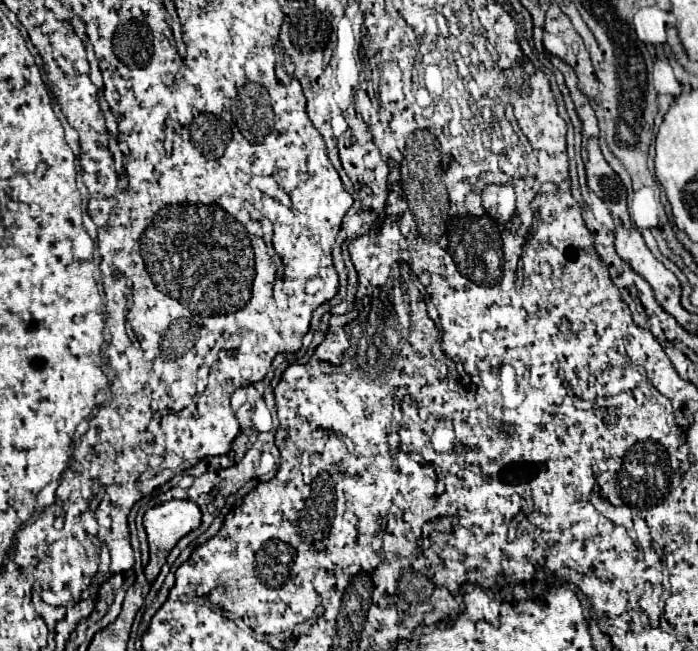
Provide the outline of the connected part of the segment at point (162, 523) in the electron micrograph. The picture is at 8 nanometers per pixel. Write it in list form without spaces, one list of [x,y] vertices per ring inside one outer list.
[[[168,500],[168,502],[162,502],[154,508],[150,508],[144,514],[144,528],[146,528],[148,544],[150,544],[150,562],[144,570],[148,582],[156,580],[160,568],[166,564],[166,558],[168,558],[170,550],[176,546],[176,542],[180,538],[184,538],[186,534],[190,534],[192,530],[196,530],[200,526],[200,522],[202,522],[202,512],[200,512],[198,504],[192,500]]]

